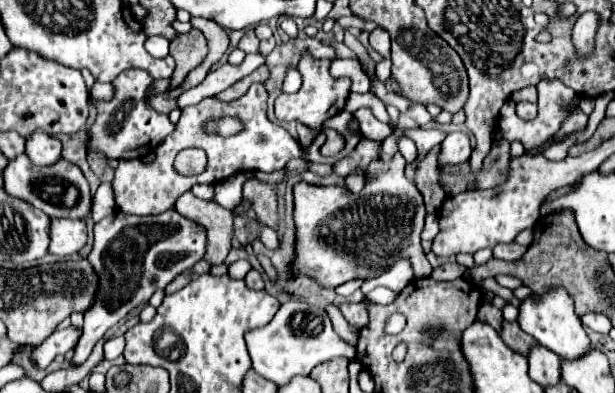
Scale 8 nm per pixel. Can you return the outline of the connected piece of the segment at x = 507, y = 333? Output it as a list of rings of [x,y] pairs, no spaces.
[[[504,322],[502,326],[502,340],[518,354],[524,354],[528,356],[530,348],[538,346],[538,342],[534,338],[530,338],[526,332],[520,332],[516,330],[516,322]]]

